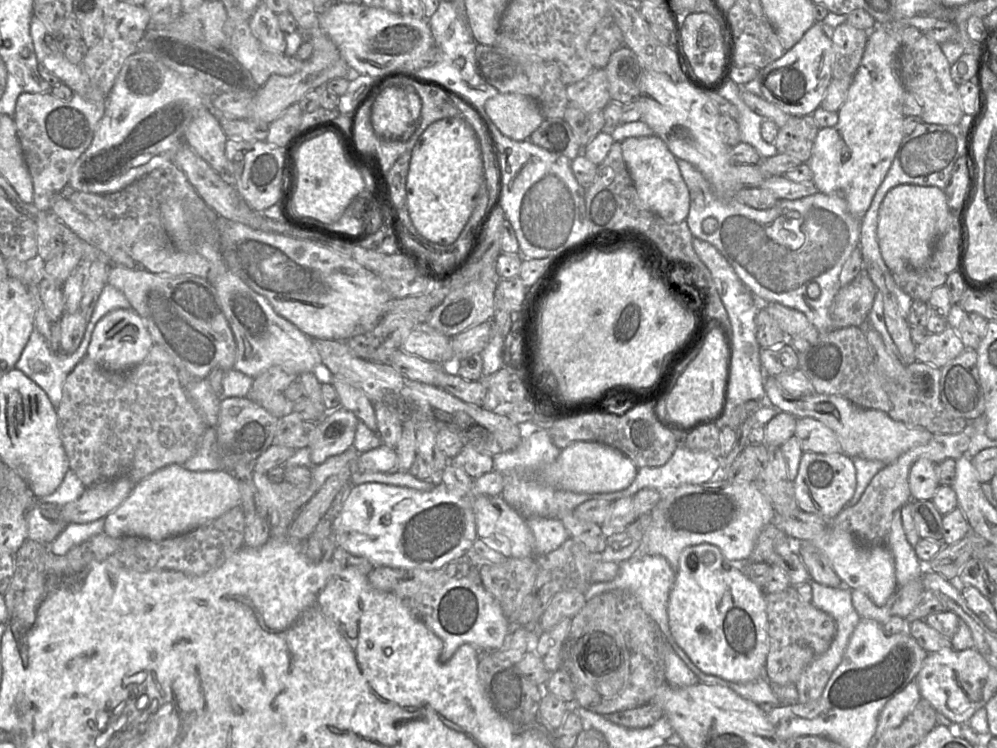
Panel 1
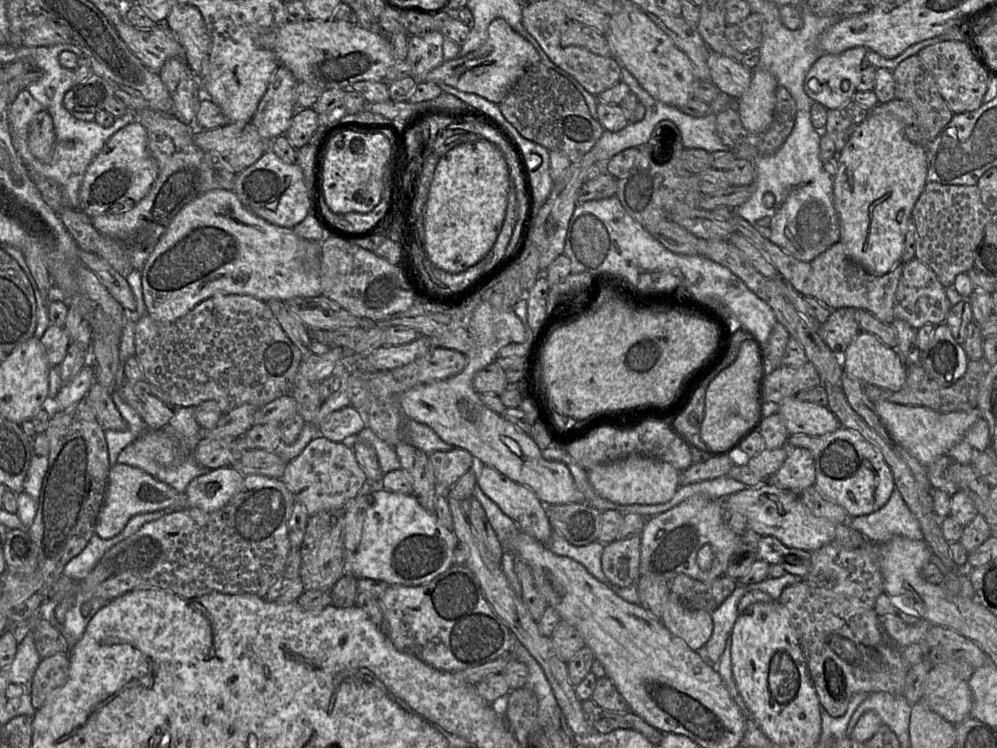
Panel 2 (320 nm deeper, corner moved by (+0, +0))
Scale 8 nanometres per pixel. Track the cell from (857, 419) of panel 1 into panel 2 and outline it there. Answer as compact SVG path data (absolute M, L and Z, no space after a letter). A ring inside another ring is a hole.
M886 400L873 402L892 441L926 466L929 466L939 455L948 454L970 427L981 418L977 408L943 413L923 406L897 404Z

